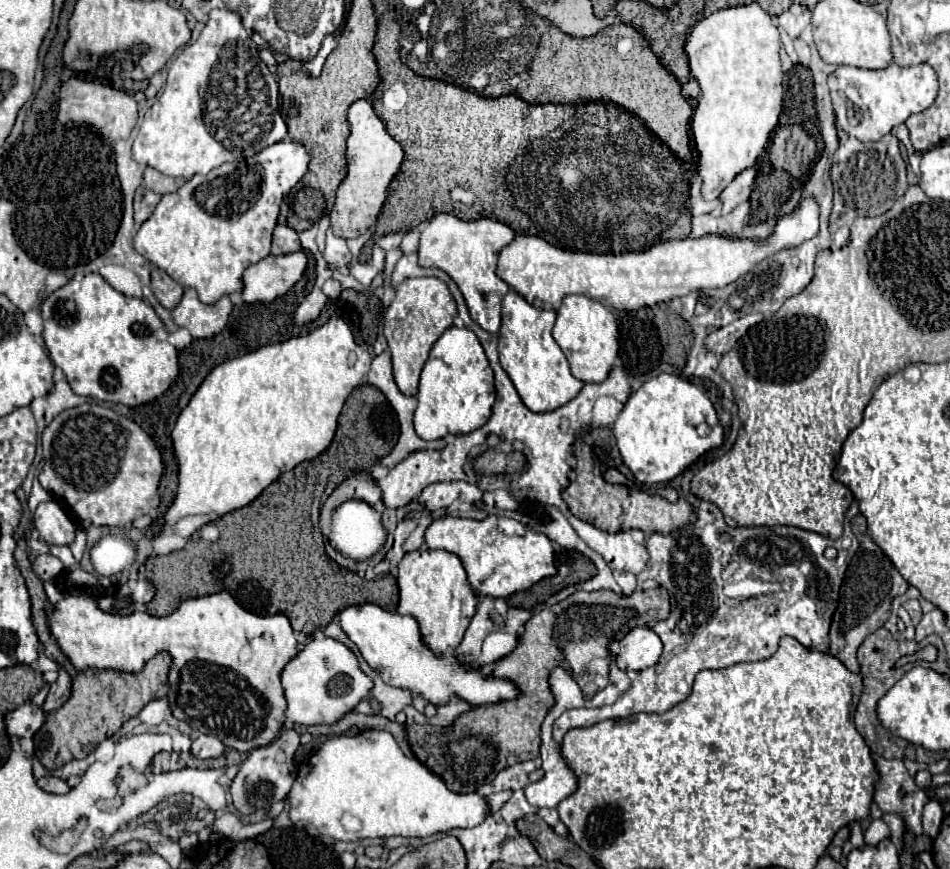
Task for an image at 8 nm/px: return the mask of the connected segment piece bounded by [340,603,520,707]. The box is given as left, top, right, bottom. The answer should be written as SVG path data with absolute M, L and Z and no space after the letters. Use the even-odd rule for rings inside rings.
M374 603L354 605L340 613L340 625L358 645L362 657L372 669L392 687L408 689L412 695L424 697L432 705L448 705L452 697L468 701L472 707L492 705L520 697L518 685L510 679L498 679L482 673L466 663L460 663L454 655L436 655L422 639L418 621L412 615L400 615L384 611Z

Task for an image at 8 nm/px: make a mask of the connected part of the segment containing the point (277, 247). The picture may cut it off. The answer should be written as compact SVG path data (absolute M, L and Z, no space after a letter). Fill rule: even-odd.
M276 225L272 235L272 255L288 255L300 251L300 239L294 229L288 225Z

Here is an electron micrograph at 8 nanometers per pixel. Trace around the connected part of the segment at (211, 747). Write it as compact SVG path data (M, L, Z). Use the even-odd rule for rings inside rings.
M198 735L192 741L192 755L198 759L210 759L210 757L220 757L226 751L224 743L218 737L212 735Z

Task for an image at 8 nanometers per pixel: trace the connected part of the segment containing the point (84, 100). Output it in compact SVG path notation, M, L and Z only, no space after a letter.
M72 77L60 89L58 119L64 125L68 125L68 123L92 125L104 135L106 141L128 139L134 125L136 125L136 119L138 119L138 103L130 95L126 95L124 91L112 89L112 87L102 85L102 83L86 81L86 79L80 79L80 77Z

